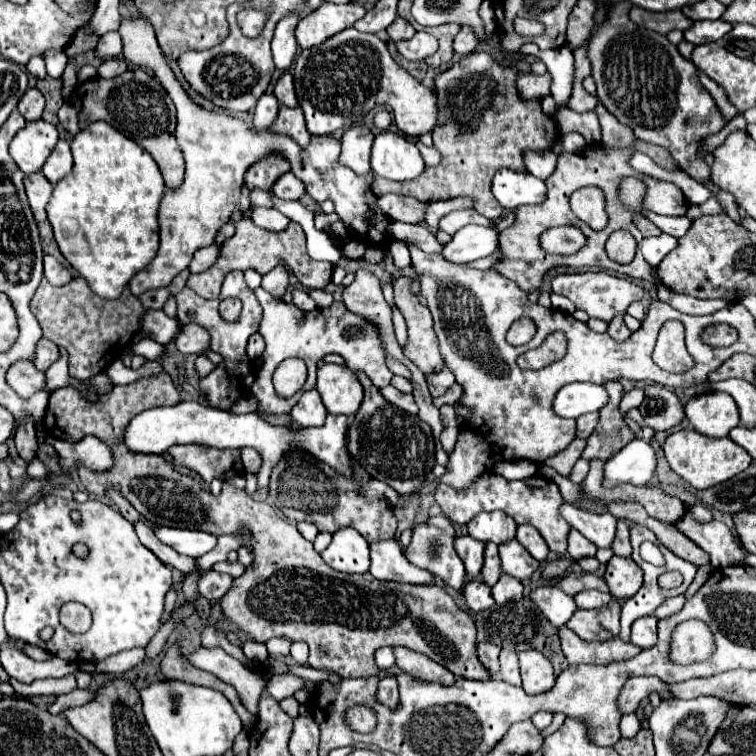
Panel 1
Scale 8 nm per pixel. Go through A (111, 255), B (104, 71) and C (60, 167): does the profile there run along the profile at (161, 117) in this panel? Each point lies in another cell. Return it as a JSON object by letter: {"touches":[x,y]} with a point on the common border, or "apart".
{"A":{"touches":[135,142]},"B":{"touches":[114,76]},"C":"apart"}

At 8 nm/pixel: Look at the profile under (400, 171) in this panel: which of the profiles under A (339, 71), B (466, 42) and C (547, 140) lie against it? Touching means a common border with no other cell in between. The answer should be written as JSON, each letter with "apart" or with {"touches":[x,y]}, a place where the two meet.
{"A":{"touches":[402,134]},"B":"apart","C":{"touches":[400,180]}}

